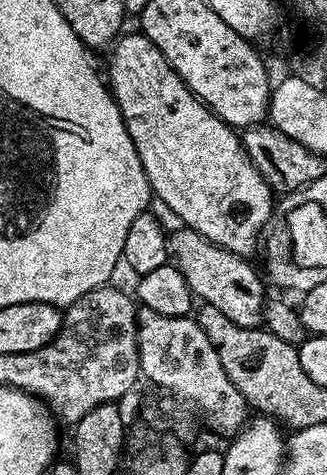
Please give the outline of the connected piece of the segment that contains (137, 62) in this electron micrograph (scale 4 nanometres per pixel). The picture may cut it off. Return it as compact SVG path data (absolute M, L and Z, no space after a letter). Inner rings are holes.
M143 32L135 33L117 37L111 47L106 85L124 117L130 140L134 140L134 148L142 160L153 195L161 198L165 208L173 210L187 229L196 230L203 238L230 252L252 256L264 225L274 218L273 190L244 151L241 135L193 94L178 72L174 72L166 56L162 56L160 49Z

